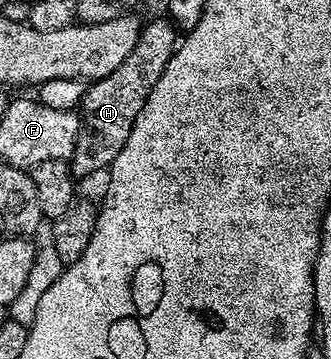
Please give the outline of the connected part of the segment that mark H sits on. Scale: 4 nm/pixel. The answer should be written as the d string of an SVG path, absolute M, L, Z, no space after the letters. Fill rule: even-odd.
M166 16L163 17L156 21L148 20L144 24L137 39L137 47L129 51L125 63L121 63L113 75L105 75L105 79L92 81L84 88L79 138L75 154L69 159L76 178L87 177L98 169L106 170L113 159L121 155L121 147L125 147L125 139L129 139L129 131L133 131L133 123L141 107L145 107L145 99L149 99L149 91L157 87L157 79L161 79L177 48L176 26Z

